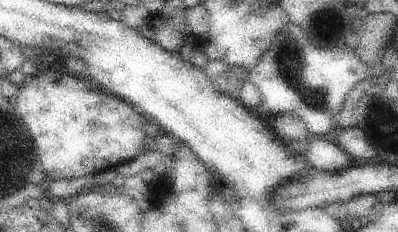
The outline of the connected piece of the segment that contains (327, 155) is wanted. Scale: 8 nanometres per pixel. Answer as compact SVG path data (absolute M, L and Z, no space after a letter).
M308 135L306 139L310 139L310 147L304 153L304 157L312 165L312 169L334 175L352 167L352 159L340 145L336 145L334 139L314 135Z

